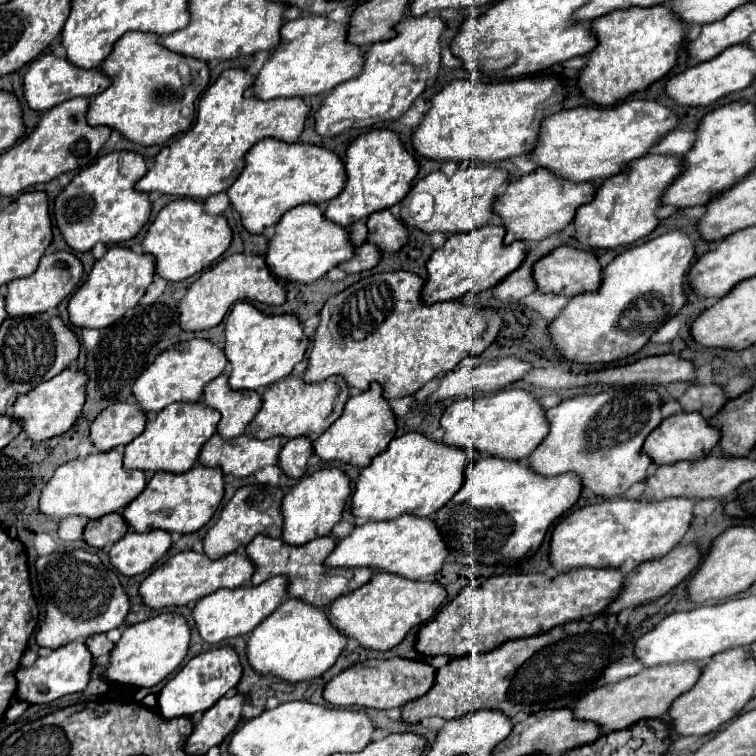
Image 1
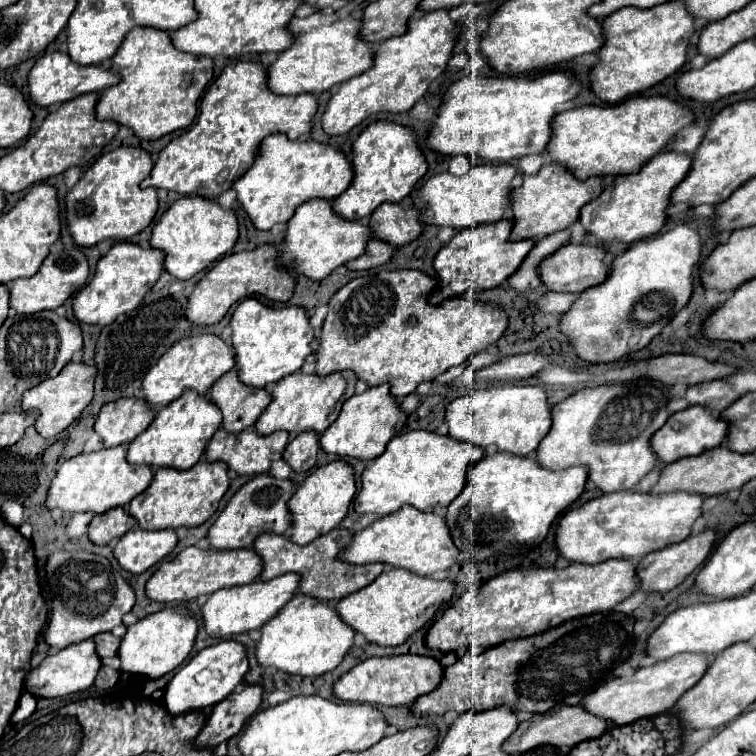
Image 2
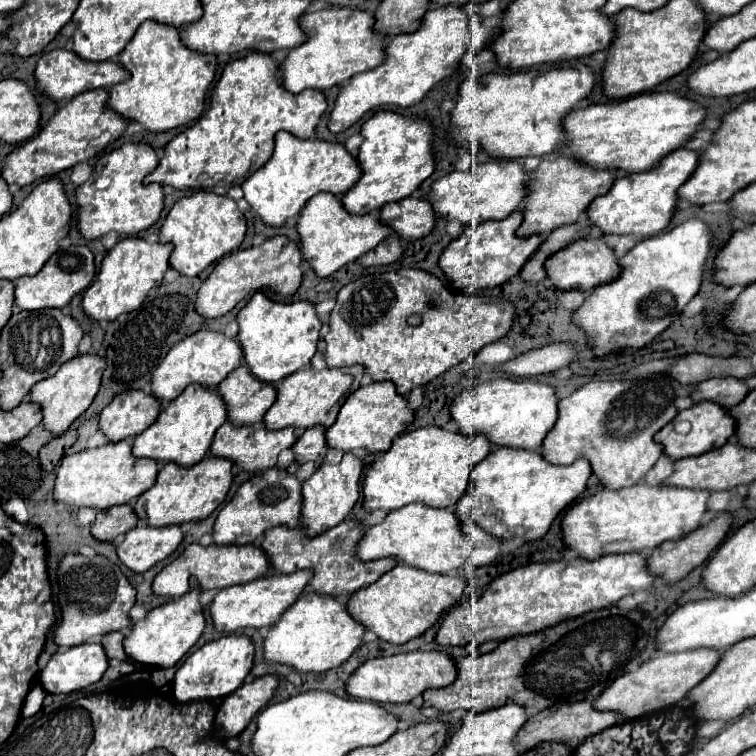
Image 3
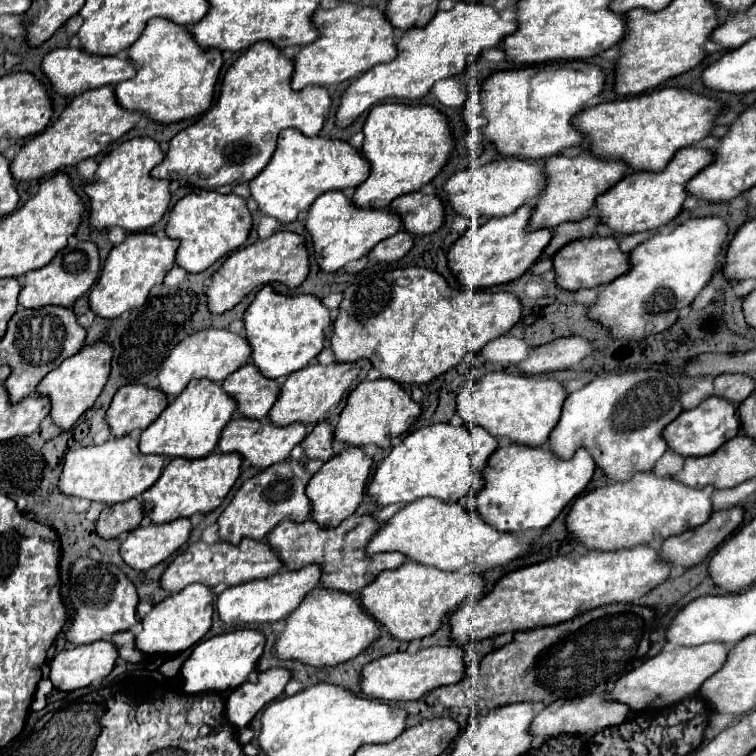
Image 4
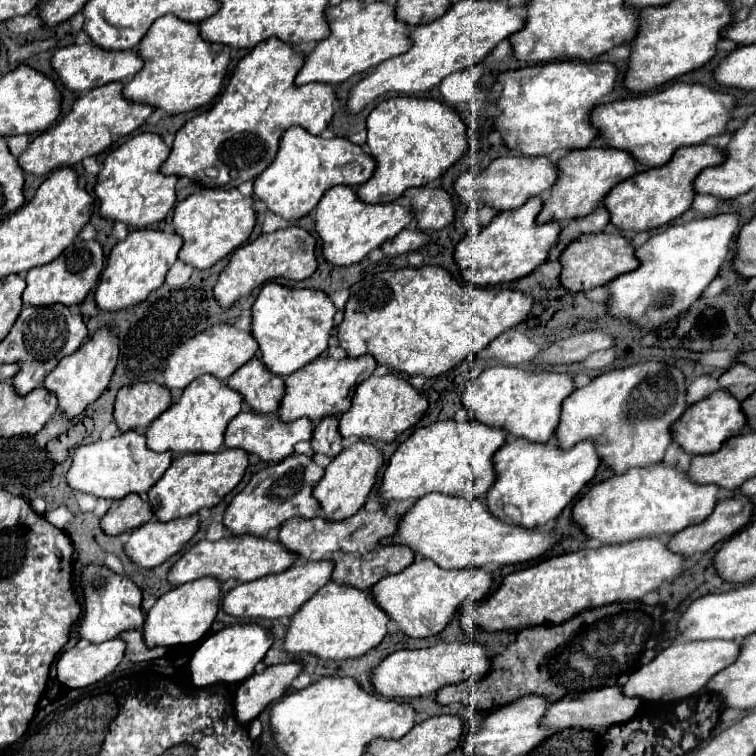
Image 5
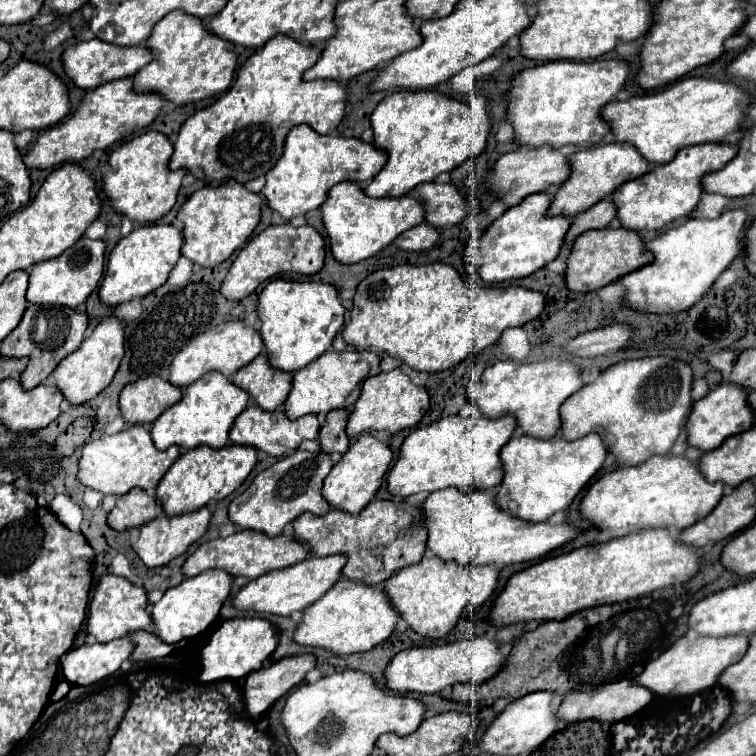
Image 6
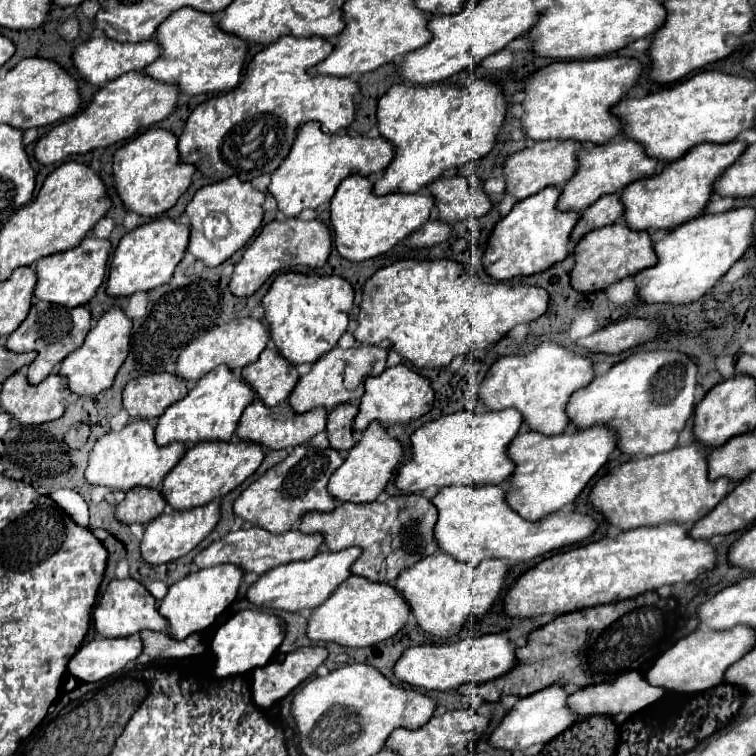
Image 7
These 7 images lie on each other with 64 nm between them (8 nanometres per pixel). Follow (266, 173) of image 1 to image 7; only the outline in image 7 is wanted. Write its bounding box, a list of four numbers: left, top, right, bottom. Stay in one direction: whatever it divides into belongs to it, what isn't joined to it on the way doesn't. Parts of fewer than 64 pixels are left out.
[268,124,394,218]

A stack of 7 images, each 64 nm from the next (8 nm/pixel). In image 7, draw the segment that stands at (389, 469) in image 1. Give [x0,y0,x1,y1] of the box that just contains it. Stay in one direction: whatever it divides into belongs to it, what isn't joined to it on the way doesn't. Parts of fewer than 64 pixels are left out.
[394,408,522,494]

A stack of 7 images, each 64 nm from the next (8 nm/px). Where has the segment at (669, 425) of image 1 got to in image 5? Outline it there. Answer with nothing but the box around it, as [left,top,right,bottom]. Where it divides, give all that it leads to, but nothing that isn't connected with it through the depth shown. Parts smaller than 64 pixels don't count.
[672,390,746,454]

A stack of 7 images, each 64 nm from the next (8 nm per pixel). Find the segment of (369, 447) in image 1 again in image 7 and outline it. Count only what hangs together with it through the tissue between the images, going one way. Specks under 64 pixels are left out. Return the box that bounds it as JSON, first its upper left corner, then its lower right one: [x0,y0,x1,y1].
[354,364,434,432]

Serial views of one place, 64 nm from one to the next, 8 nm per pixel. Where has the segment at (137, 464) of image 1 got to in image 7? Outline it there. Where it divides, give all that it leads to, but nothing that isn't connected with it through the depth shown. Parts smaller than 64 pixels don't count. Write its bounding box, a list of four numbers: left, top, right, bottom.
[156,366,254,446]

